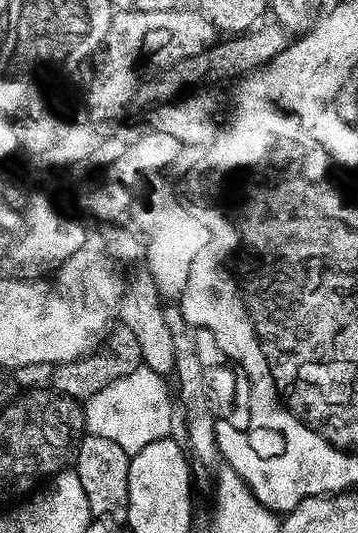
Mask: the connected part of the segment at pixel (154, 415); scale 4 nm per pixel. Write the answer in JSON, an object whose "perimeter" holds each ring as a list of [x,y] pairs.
{"perimeter":[[[133,372],[127,378],[119,378],[121,388],[133,388],[133,396],[137,396],[137,404],[141,404],[141,408],[117,408],[117,404],[113,404],[113,388],[117,388],[116,382],[111,382],[111,386],[107,386],[103,390],[99,390],[99,394],[95,394],[91,399],[84,401],[85,410],[85,426],[90,436],[98,436],[99,438],[108,438],[111,442],[123,446],[123,450],[127,453],[134,454],[141,450],[143,446],[148,446],[151,442],[158,442],[159,439],[168,437],[173,431],[173,404],[175,408],[175,400],[169,397],[169,388],[166,377],[148,376],[147,374],[137,374]]]}

